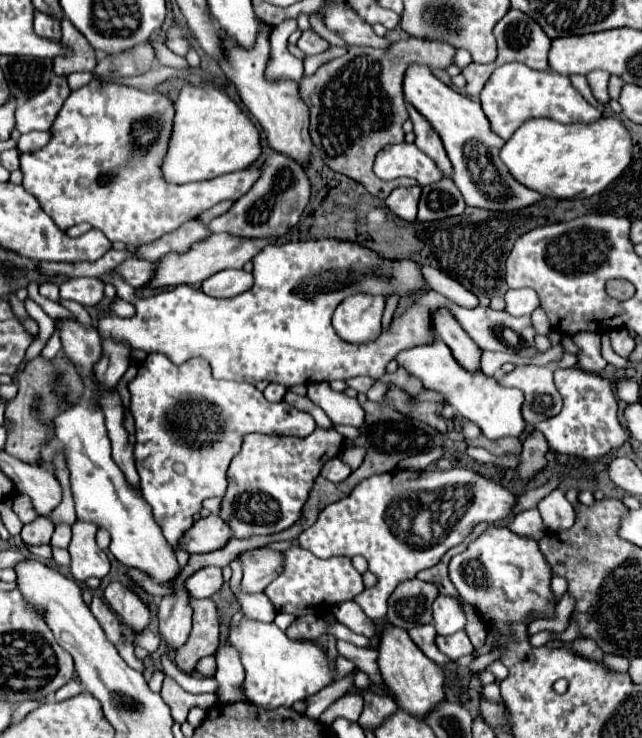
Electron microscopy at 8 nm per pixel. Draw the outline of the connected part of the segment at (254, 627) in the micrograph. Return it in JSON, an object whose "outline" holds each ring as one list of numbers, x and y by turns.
{"outline":[[243,620,239,626,231,626,229,640,241,652,241,662,245,666,243,694,249,702,263,708,293,706,297,700,317,694,321,688,341,680,351,672,351,662,343,656,337,656,331,664,327,652,307,640,291,640,275,624,263,624,255,620]]}

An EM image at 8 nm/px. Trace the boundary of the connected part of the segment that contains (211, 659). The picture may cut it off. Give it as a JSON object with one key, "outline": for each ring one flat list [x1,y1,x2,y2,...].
{"outline":[[205,656,197,662,195,672,201,676,215,676,215,656]]}

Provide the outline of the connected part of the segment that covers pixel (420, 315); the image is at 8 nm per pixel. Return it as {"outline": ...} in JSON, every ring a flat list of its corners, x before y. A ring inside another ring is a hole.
{"outline":[[307,240,307,242,287,242,287,244,269,244,265,246,255,258,253,258,253,276,255,276,255,284,253,288,249,288,247,292,233,296,233,298,211,298,207,294,203,294,199,288,193,288,189,284,181,284,173,290,165,290,161,294,155,294,151,298,139,300,135,296,135,288,127,286,127,282,123,282,123,278,119,278,119,274,103,274,101,282,105,284,113,284,115,290,119,290,119,298,125,298,127,302,131,302,137,308,137,314,133,318,117,318,117,316,109,316,109,318,101,318,99,320,99,334,103,338,115,338,115,340,125,340,131,348,139,348,149,352,161,352,165,356,171,358,171,362,175,364,183,364,189,358,201,356,211,364,213,376,219,380,235,380,235,382,249,382,249,384,257,384,261,380,267,380,271,384,283,384,283,386,295,386,295,384,311,384,311,382,333,382,333,380,347,380,347,378,355,378,355,376,371,376,371,378,381,378,385,374,385,366,401,352,413,346,425,346,431,344,433,338,433,312,439,308,447,308,451,310,451,314,455,316,455,320,459,322,459,326,469,334,469,338,481,348,481,350,493,350,493,352,517,352,521,356,535,356,535,328,531,326,531,318,529,316,521,316,515,318,509,312,495,312,491,308,463,308,455,302,451,302,449,298,437,294,435,290,431,290,427,286,427,282,423,280,421,274,421,264,411,262,411,260,389,260,389,258,381,258,379,254,353,244,353,242,343,242,343,240],[321,272,353,272,357,274,357,280,345,288,333,290,333,292,319,292,319,294,307,294,307,280,319,276],[357,292,365,292,365,294,381,294,381,296,393,296,397,294,399,298,407,298,409,294,413,296,411,306,399,314,393,316,391,326,383,328,379,338,367,344,351,344,345,342,343,338,339,338,335,334,335,328,331,324,331,316,337,308,339,302,343,302,343,298,357,294],[495,326,505,326,511,328,519,338,519,346,517,348,509,348,505,344,501,344,495,338]]}

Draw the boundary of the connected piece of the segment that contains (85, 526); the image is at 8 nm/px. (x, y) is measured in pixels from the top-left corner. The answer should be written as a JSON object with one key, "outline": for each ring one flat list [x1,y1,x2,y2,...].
{"outline":[[77,520,73,524,73,540,69,544,69,554,71,574,75,580,83,582,91,576,103,578,109,572,109,558,95,542,97,528,99,526,95,526,95,522]]}

